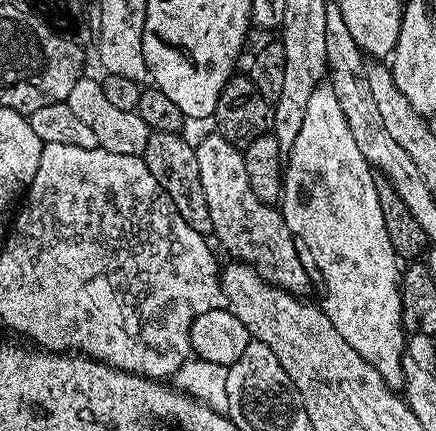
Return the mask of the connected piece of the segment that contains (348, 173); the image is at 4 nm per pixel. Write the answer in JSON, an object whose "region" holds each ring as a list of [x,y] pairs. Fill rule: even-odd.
{"region":[[[331,84],[317,85],[310,95],[310,103],[306,103],[302,131],[298,131],[298,139],[294,139],[286,153],[284,195],[278,208],[296,241],[296,250],[306,271],[315,284],[316,281],[320,284],[320,310],[338,327],[338,335],[382,375],[384,382],[394,391],[399,390],[404,384],[403,357],[406,354],[400,298],[402,265],[386,231],[374,170],[362,151],[358,151],[358,143],[354,143],[354,135],[350,135],[346,115],[342,115],[342,107],[338,107],[338,95]]]}

